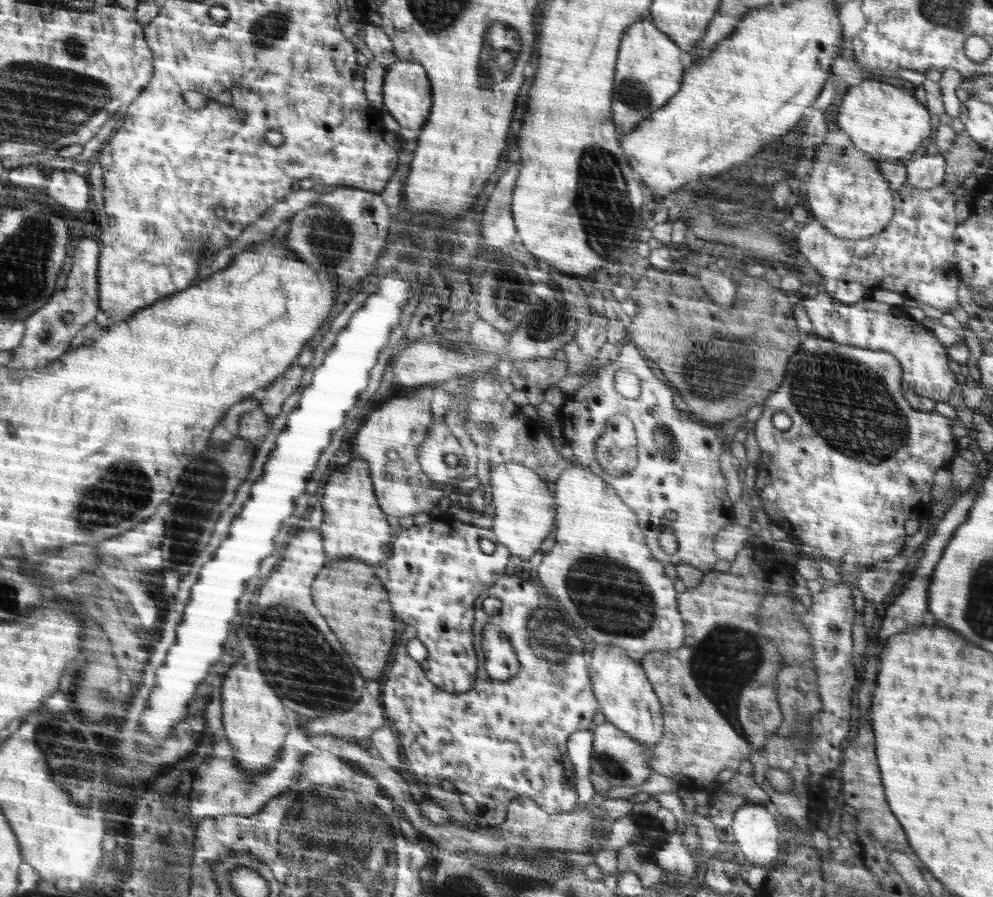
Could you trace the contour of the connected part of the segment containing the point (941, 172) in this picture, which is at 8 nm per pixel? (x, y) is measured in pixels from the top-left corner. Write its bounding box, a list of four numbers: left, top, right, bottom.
[906,153,945,191]

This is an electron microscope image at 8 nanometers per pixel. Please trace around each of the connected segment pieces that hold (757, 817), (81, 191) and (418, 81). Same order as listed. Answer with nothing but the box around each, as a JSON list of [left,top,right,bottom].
[[732,803,780,872],[46,170,90,221],[383,61,432,129]]

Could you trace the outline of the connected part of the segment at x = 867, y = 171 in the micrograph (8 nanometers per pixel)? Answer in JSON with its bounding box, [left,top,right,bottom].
[804,142,896,240]

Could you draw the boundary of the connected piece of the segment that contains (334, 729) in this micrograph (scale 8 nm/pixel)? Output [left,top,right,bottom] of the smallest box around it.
[302,692,387,742]

